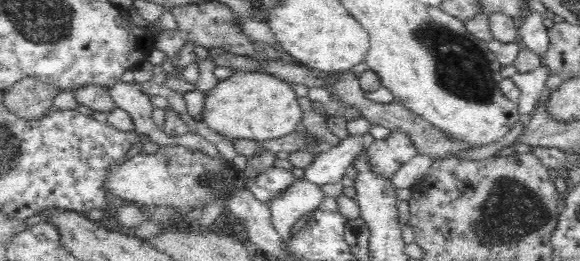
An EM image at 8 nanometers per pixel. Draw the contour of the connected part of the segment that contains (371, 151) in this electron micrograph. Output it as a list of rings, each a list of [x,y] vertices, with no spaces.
[[[392,132],[388,138],[376,140],[366,151],[372,169],[382,177],[392,179],[394,174],[417,155],[411,136]]]

